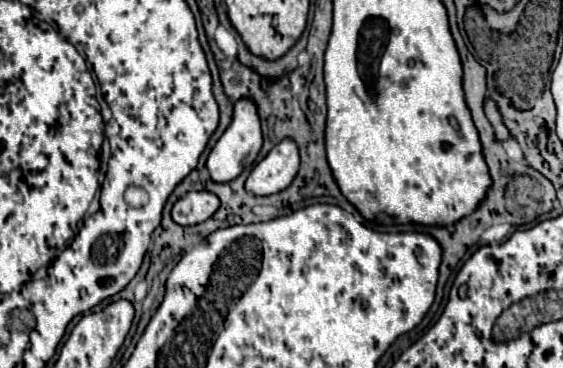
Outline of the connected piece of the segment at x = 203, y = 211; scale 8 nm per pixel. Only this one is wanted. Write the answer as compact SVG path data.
M189 191L173 205L171 217L177 225L197 225L207 221L217 209L219 209L219 201L213 193Z

